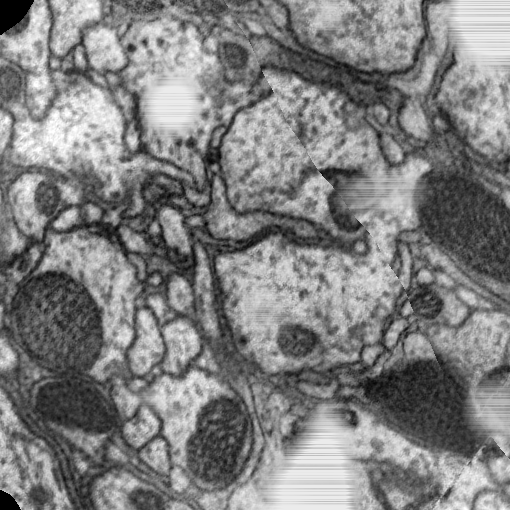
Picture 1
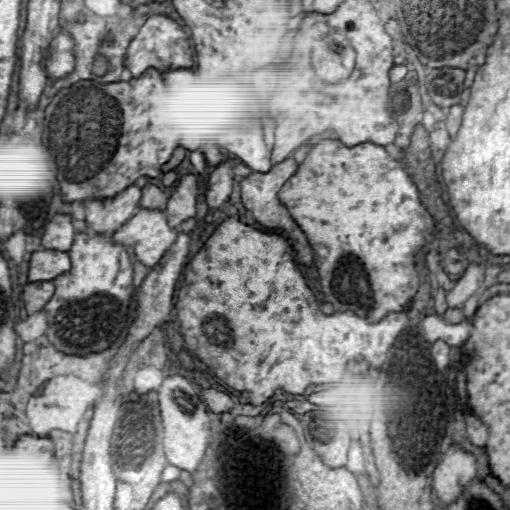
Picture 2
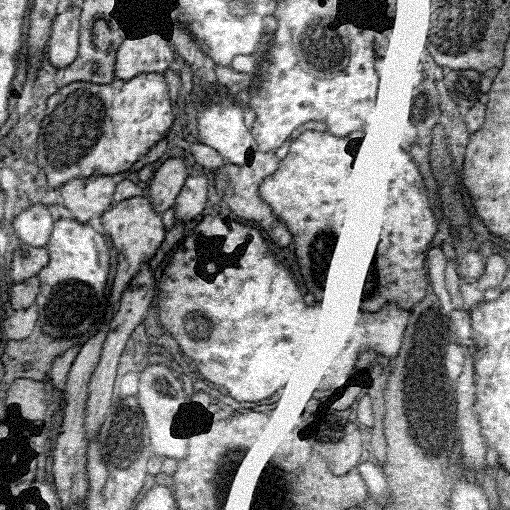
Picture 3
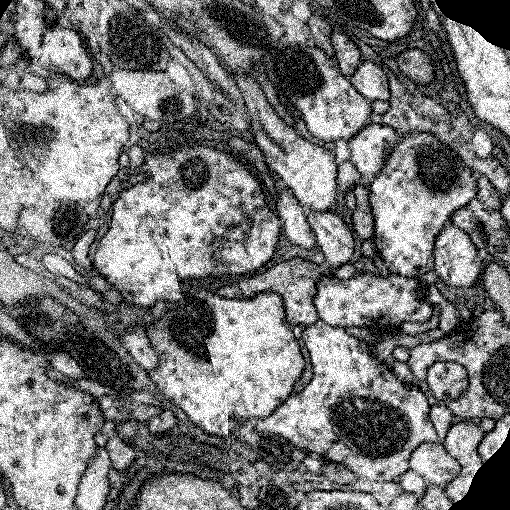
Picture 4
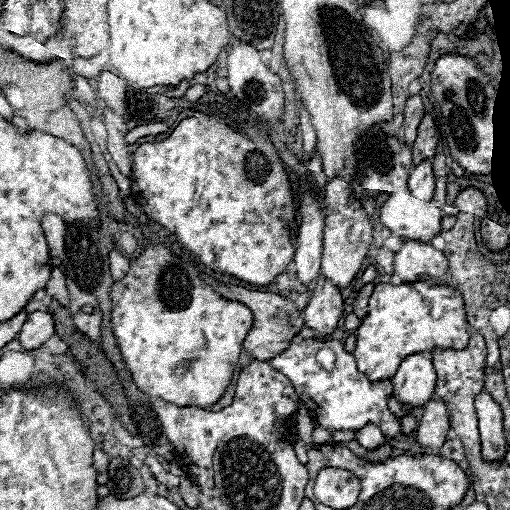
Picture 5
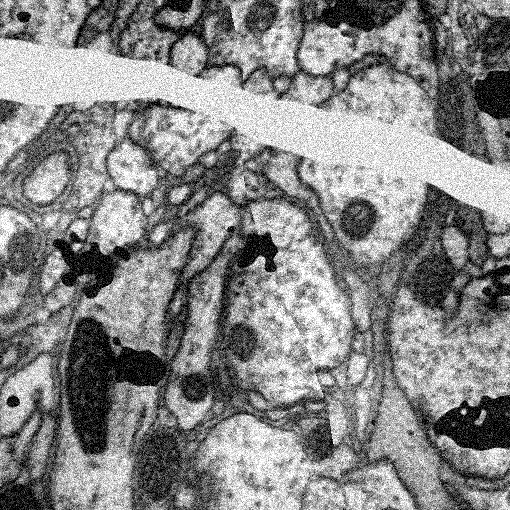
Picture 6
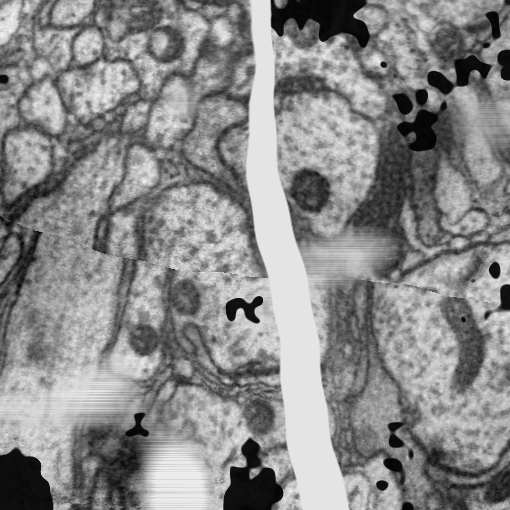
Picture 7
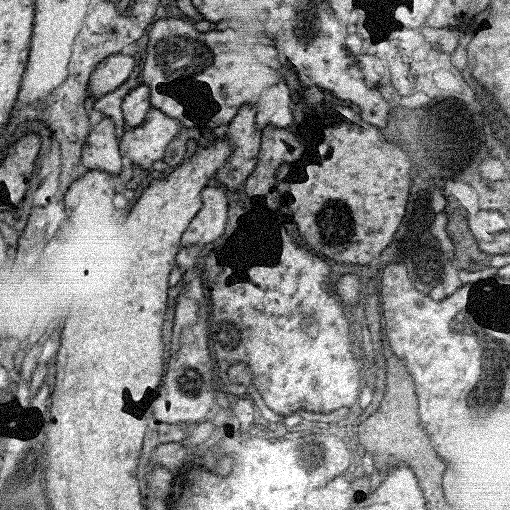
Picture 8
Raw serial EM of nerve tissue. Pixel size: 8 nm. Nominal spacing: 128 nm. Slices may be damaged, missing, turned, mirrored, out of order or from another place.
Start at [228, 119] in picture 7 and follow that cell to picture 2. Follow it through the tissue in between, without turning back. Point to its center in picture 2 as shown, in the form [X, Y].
[259, 191]

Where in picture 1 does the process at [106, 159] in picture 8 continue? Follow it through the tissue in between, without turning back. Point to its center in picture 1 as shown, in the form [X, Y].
[145, 354]

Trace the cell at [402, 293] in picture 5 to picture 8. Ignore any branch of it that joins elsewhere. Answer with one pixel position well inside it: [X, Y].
[146, 142]

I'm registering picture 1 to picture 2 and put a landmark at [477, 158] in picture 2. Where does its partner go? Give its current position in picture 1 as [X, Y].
[313, 12]

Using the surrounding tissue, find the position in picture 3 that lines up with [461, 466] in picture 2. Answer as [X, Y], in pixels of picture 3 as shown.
[478, 471]

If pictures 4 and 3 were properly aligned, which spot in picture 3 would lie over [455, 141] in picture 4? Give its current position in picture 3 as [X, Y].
[41, 126]

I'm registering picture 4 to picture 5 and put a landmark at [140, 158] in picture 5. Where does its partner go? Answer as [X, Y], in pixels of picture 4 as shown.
[104, 260]

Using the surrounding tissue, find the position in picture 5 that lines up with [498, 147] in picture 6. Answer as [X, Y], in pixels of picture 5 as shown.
[75, 381]

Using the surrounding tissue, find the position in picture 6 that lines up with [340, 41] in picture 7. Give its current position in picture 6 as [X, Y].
[407, 18]

